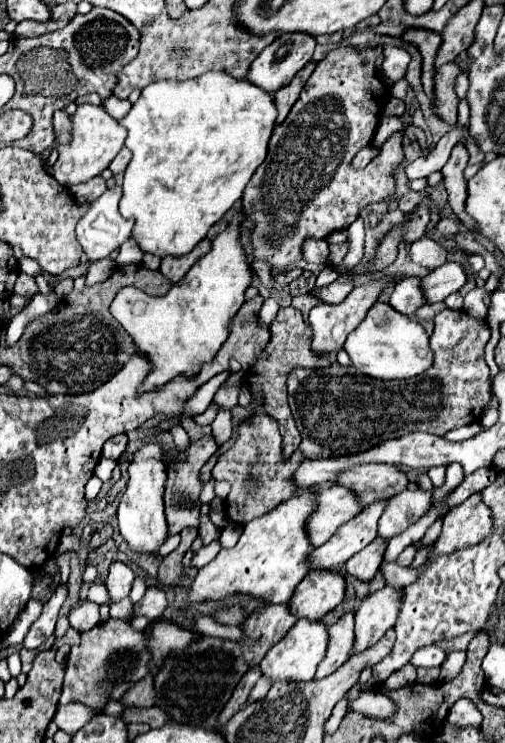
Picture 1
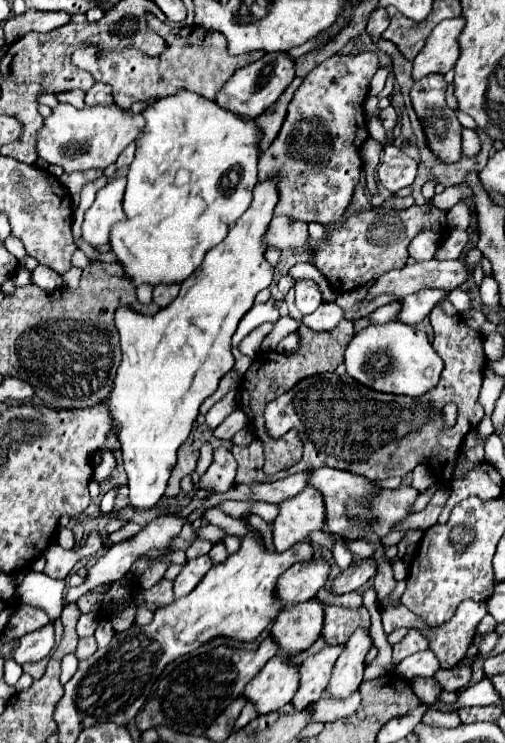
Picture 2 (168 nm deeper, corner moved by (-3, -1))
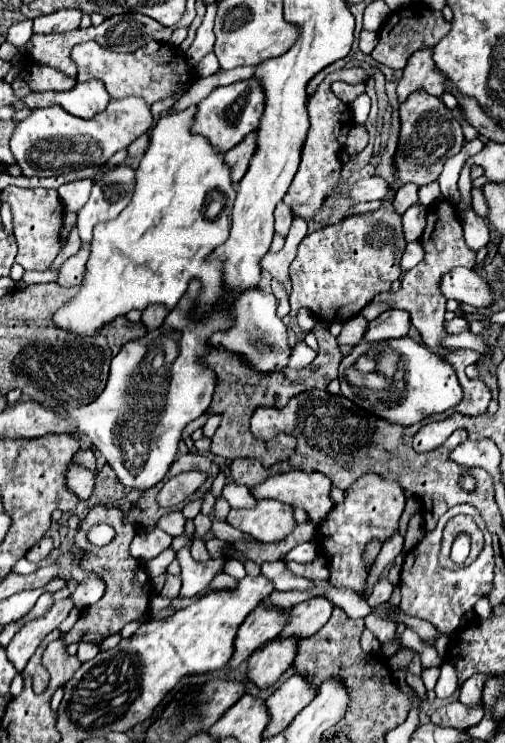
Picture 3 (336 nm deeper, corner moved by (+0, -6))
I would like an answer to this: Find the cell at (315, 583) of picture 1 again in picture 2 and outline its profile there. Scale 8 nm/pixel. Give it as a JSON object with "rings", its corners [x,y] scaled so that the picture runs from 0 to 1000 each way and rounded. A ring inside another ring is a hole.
{"rings":[[[618,805],[594,816],[558,821],[539,840],[535,859],[550,867],[550,880],[582,886],[614,872],[642,843],[642,813]]]}

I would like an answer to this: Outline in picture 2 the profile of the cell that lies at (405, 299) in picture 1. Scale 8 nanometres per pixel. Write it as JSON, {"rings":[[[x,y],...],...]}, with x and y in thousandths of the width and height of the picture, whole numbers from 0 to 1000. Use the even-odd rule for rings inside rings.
{"rings":[[[792,406],[764,409],[764,412],[749,415],[745,420],[737,420],[737,423],[729,425],[729,433],[733,433],[733,436],[760,436],[760,433],[772,433],[776,428],[784,428],[788,417],[792,417]]]}

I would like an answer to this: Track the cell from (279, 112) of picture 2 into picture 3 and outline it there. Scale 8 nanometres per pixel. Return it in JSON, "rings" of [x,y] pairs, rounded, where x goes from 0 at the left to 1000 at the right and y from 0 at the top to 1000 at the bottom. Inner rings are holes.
{"rings":[[[509,176],[493,179],[469,198],[446,206],[446,217],[461,225],[461,246],[473,246],[481,241],[505,203],[509,203]]]}

